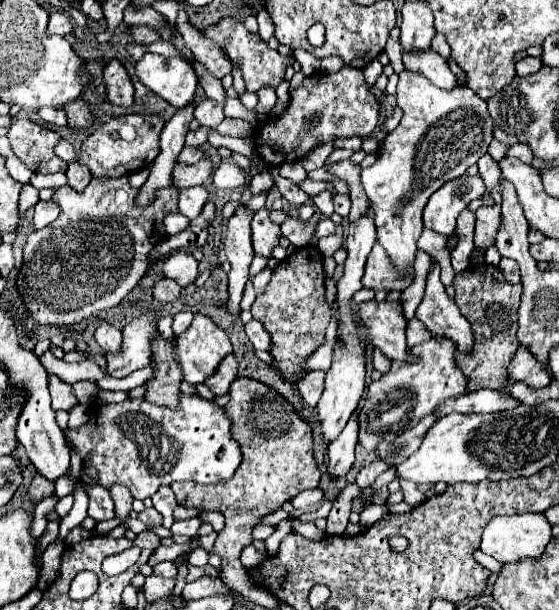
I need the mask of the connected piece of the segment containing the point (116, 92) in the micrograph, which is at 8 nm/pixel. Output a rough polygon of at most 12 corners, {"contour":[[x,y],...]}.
{"contour":[[118,59],[104,67],[104,87],[110,103],[130,107],[134,87]]}

